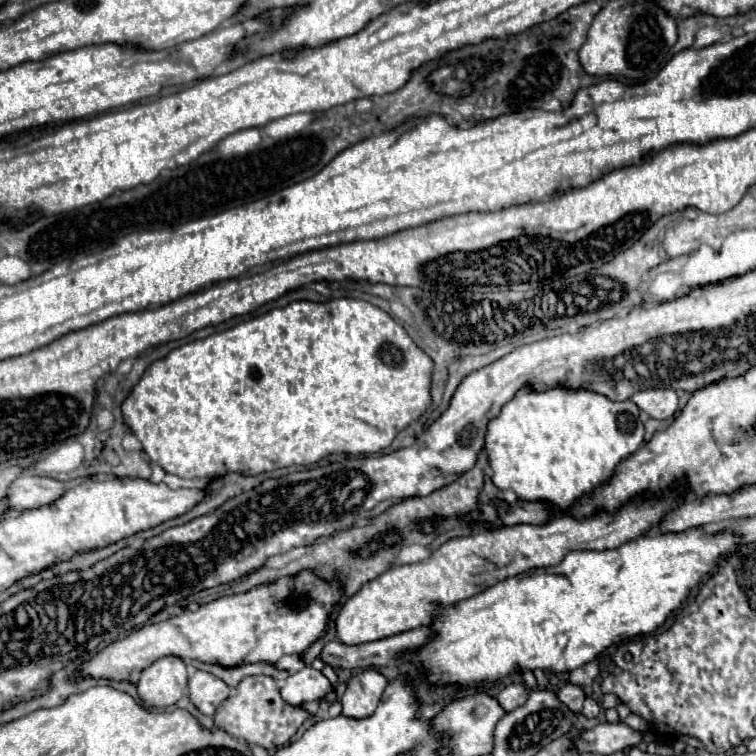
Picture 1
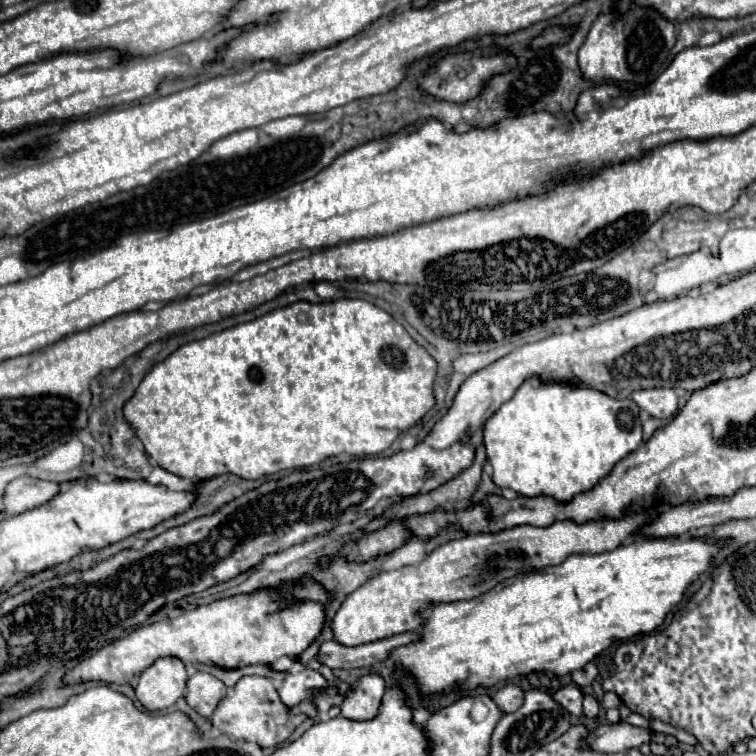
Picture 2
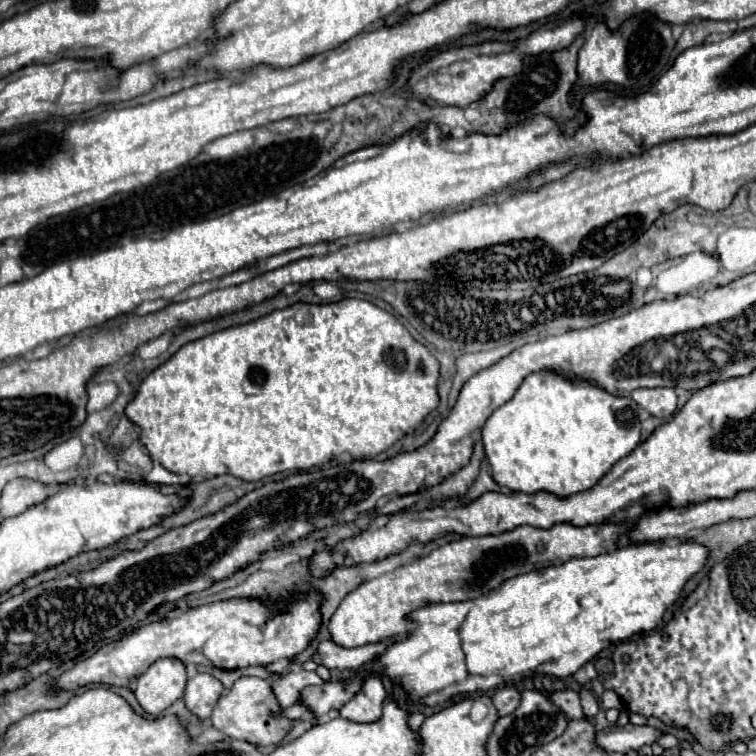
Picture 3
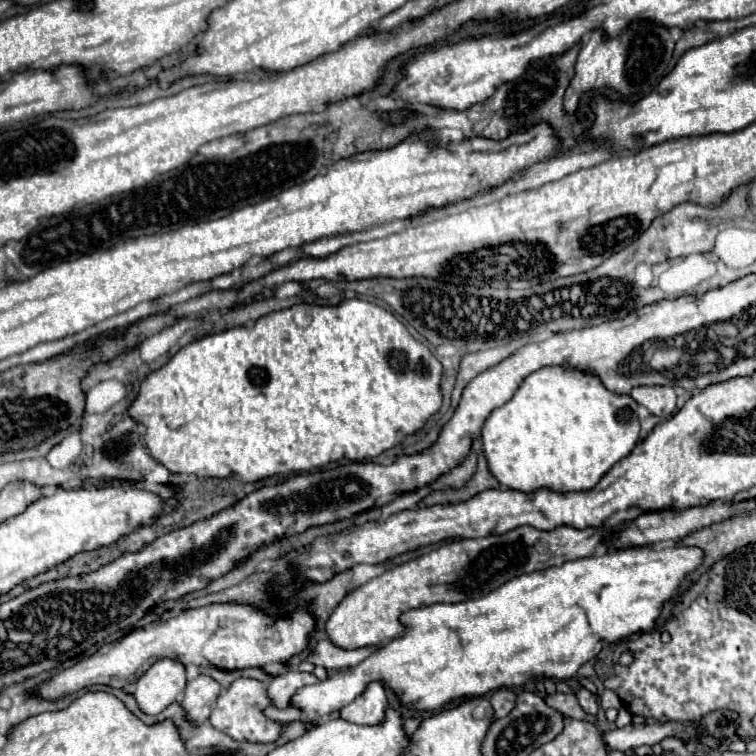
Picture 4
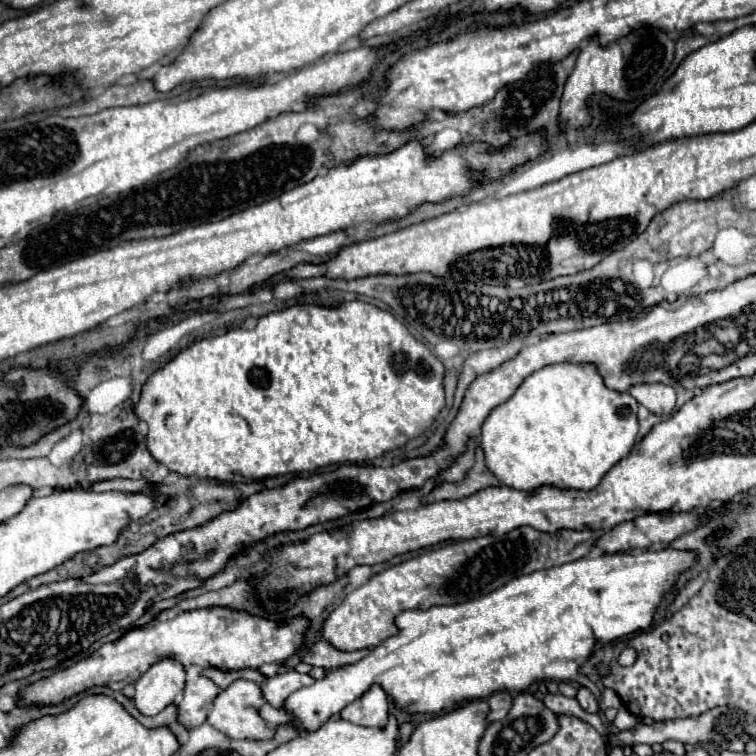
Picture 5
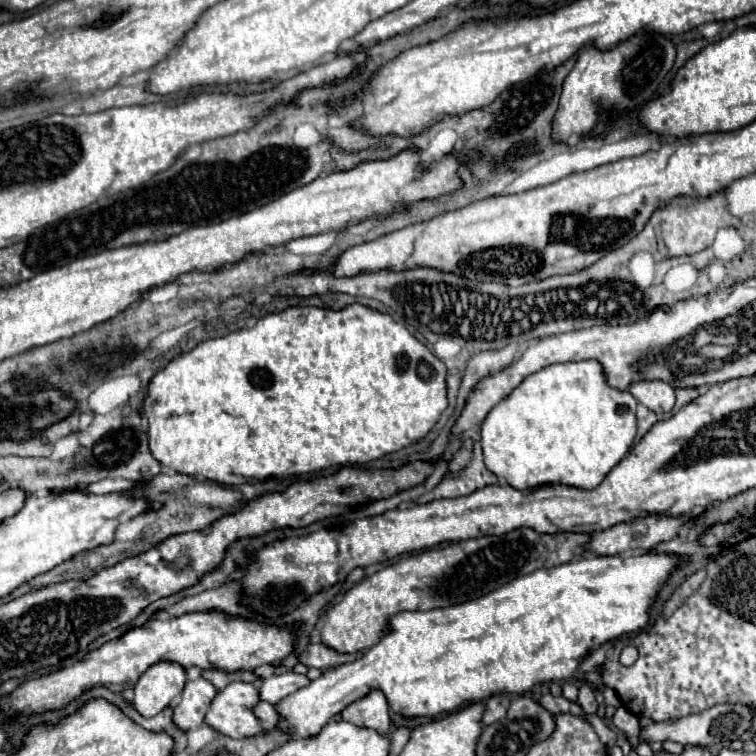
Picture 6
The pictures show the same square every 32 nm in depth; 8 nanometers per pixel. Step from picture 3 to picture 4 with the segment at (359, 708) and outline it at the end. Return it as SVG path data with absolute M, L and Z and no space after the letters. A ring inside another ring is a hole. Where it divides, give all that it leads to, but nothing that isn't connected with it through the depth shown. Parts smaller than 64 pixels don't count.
M370 682L366 690L356 696L350 704L346 704L340 710L340 716L348 722L354 724L378 724L384 720L384 710L386 710L386 692L382 682Z

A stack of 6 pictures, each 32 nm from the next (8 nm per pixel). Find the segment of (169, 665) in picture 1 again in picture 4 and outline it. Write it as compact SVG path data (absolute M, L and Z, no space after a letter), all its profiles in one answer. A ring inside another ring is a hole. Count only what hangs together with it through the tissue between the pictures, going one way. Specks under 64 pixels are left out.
M172 658L154 662L136 682L134 698L146 714L160 714L186 688L184 664Z

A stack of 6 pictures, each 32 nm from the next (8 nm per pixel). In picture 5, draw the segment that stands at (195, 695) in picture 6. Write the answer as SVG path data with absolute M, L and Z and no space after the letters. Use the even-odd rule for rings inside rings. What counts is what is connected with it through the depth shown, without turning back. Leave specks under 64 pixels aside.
M200 676L196 682L188 682L184 688L184 698L178 704L180 722L188 728L204 724L218 694L220 688L206 676Z

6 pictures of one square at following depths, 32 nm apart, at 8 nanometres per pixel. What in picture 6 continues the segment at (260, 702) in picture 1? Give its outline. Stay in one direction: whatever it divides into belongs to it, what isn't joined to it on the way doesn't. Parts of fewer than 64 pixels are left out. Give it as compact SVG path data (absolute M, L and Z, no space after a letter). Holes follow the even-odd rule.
M232 682L216 694L206 714L206 724L230 738L252 738L264 736L254 708L260 704L258 688L250 682Z

